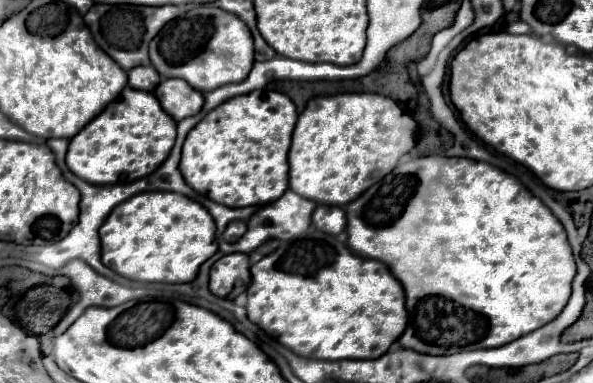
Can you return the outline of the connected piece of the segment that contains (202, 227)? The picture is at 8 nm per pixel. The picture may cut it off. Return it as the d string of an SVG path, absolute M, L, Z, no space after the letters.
M151 191L139 193L123 203L119 203L105 223L99 229L101 237L101 261L111 267L125 279L141 281L141 283L189 283L195 279L199 267L215 255L217 239L215 239L215 223L209 211L185 195L167 193L167 191Z

